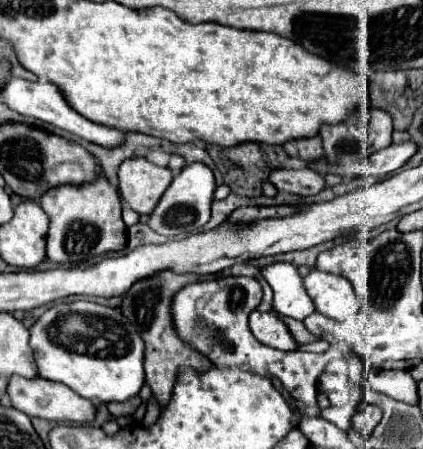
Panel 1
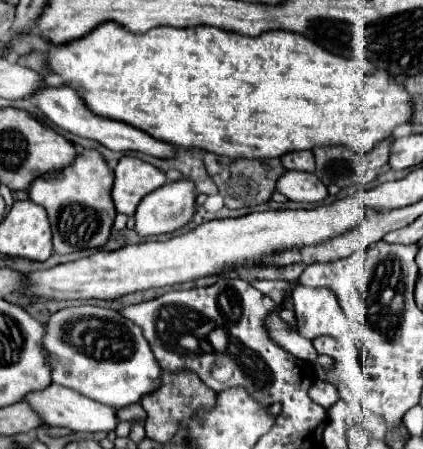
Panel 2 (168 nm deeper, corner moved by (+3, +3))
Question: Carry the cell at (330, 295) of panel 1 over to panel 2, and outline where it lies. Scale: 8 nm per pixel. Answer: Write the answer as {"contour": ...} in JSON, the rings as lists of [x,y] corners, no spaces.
{"contour":[[[295,284],[293,304],[297,328],[309,340],[321,334],[341,336],[347,330],[347,318],[329,288],[303,288],[303,284]]]}

